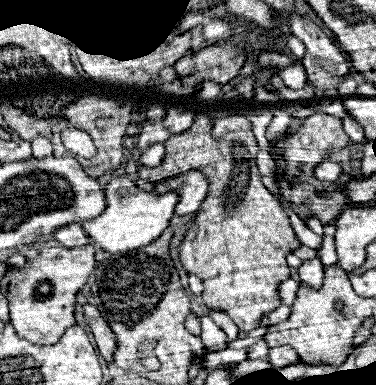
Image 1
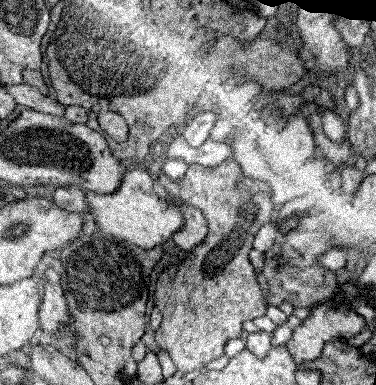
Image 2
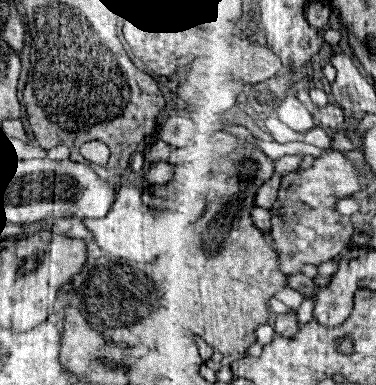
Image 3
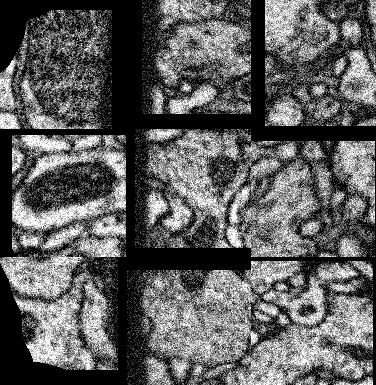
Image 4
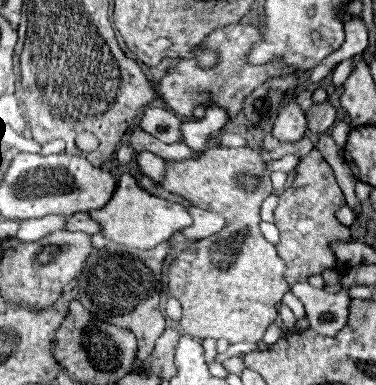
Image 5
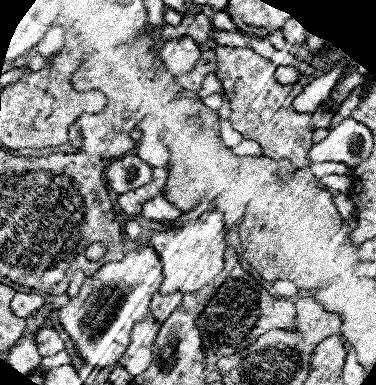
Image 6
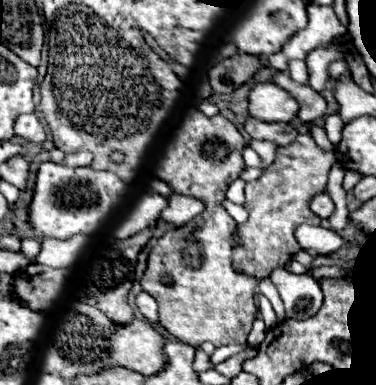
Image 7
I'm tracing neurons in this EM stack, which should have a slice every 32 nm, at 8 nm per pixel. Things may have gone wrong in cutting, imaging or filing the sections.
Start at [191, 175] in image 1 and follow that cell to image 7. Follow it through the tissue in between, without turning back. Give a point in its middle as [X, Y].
[182, 207]

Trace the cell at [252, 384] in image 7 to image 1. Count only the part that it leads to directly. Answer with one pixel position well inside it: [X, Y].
[279, 357]

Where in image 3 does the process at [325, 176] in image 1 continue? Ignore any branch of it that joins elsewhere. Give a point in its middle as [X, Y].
[346, 208]

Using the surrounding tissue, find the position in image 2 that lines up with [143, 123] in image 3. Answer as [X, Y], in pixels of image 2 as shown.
[170, 111]

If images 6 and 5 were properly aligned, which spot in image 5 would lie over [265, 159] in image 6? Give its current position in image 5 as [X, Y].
[271, 248]

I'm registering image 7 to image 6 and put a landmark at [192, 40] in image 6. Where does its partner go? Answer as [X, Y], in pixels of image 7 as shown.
[293, 107]

